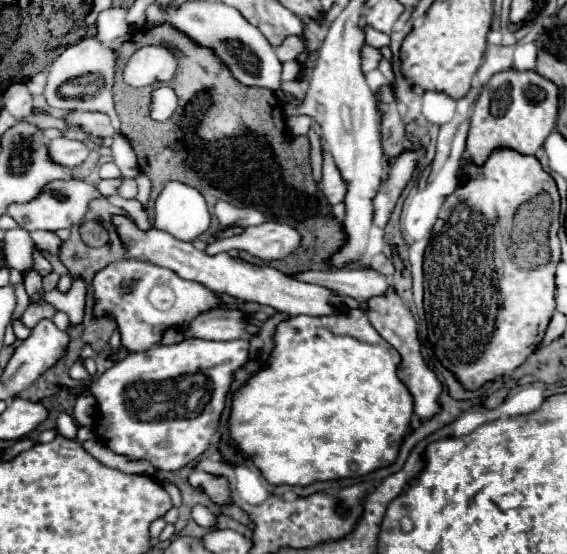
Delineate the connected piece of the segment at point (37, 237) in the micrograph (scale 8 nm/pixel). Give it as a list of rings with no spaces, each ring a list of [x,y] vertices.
[[[31,232],[31,238],[39,250],[57,252],[61,248],[61,240],[53,232]]]

